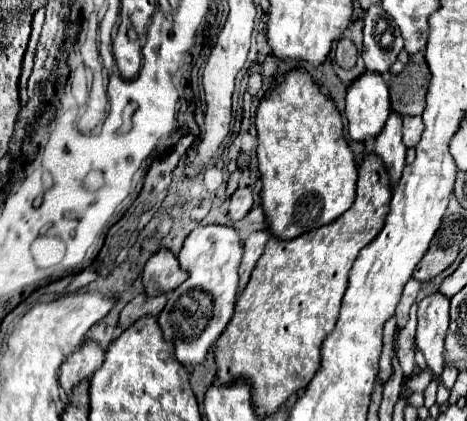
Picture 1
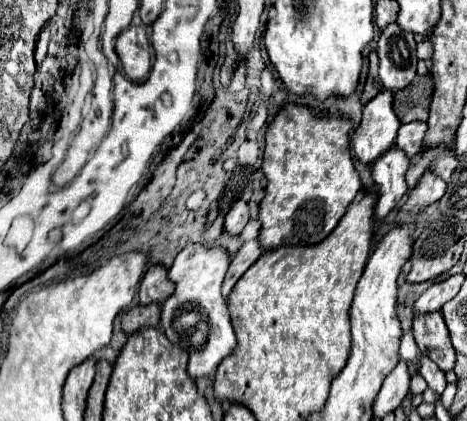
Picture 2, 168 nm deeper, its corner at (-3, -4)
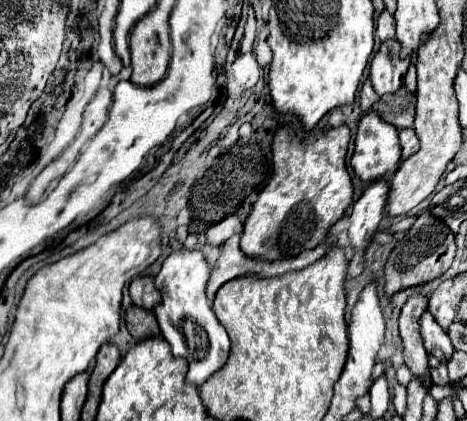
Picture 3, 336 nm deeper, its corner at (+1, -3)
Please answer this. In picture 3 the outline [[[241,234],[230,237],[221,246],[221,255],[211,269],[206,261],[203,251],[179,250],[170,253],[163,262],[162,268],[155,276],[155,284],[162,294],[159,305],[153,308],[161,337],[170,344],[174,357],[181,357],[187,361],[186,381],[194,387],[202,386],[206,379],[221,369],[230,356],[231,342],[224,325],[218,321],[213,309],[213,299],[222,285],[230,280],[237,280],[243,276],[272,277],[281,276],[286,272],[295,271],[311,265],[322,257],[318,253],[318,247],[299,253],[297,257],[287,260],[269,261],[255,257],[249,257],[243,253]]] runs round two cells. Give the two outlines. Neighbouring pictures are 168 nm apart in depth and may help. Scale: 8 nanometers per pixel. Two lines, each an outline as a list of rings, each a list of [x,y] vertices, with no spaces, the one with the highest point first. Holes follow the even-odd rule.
[[[241,234],[230,237],[221,246],[221,255],[211,269],[210,279],[207,284],[207,297],[209,302],[213,302],[217,291],[222,285],[230,280],[237,280],[243,276],[272,277],[281,276],[286,272],[295,271],[311,265],[322,257],[318,253],[318,247],[299,253],[297,257],[287,258],[287,260],[269,261],[255,257],[249,257],[243,253],[241,245]]]
[[[179,250],[170,253],[155,276],[155,284],[162,294],[159,305],[153,308],[161,337],[170,344],[174,357],[187,361],[186,381],[194,387],[202,386],[206,379],[221,369],[230,356],[231,342],[224,325],[218,321],[213,304],[207,297],[207,284],[211,267],[203,251]]]

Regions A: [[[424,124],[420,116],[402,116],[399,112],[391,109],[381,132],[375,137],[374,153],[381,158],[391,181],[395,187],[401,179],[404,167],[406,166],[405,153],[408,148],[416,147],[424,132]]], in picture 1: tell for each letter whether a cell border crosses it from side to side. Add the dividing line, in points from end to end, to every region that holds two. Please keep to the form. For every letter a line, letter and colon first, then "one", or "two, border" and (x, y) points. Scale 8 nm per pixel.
A: two, border (402, 116), (401, 139), (407, 149)

